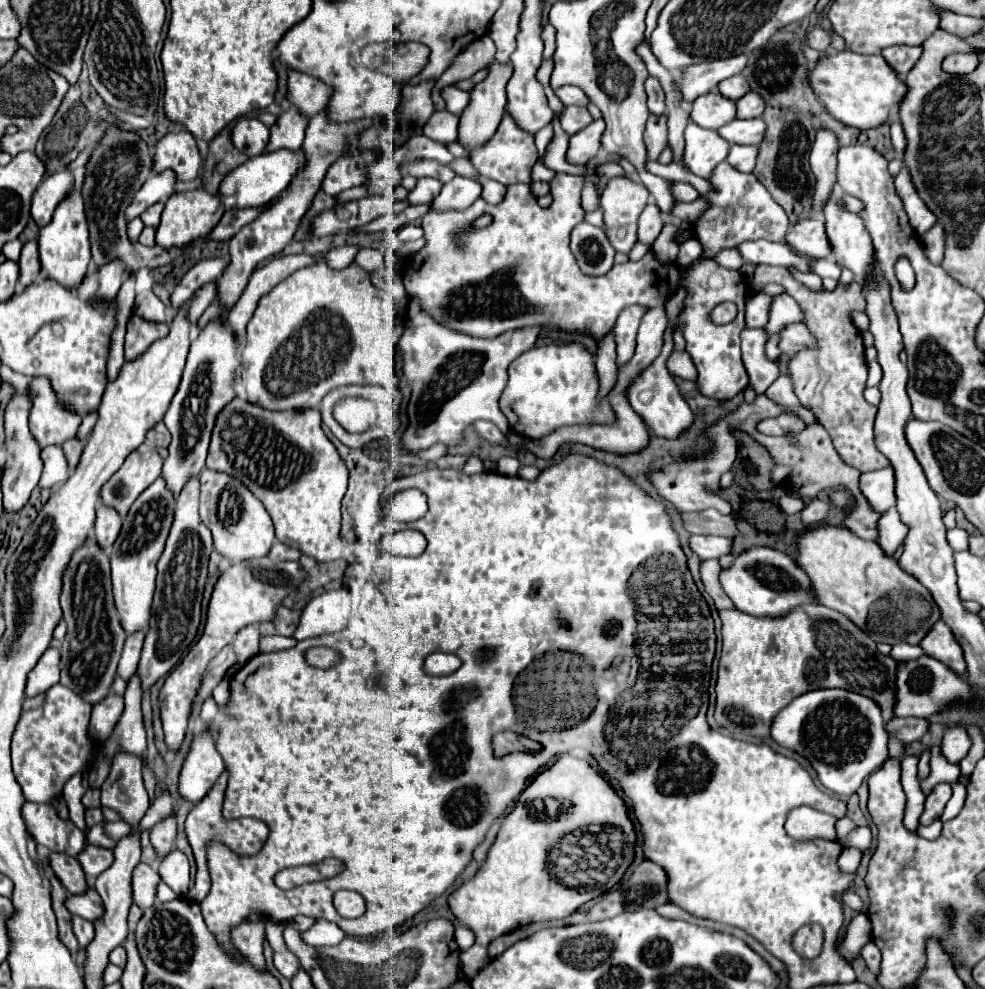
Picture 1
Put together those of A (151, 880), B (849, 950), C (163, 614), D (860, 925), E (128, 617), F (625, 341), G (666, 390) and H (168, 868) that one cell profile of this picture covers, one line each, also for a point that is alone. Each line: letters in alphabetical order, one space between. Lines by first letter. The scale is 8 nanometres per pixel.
A
B D
C
E
F
G
H

